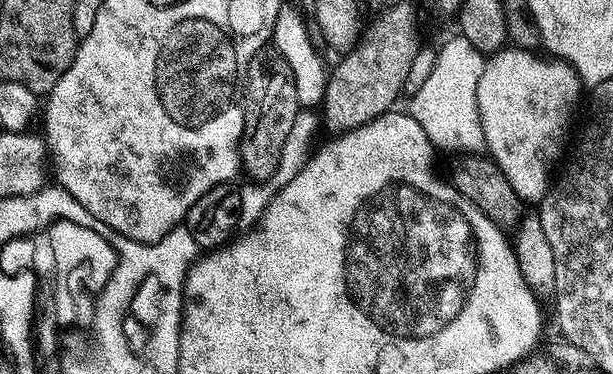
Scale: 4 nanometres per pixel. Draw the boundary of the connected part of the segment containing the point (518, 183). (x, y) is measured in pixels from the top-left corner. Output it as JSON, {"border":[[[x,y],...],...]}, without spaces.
{"border":[[[504,47],[486,58],[486,65],[476,85],[476,107],[484,131],[486,152],[523,203],[538,203],[547,194],[556,168],[555,160],[564,156],[563,140],[571,129],[571,116],[575,113],[575,104],[579,101],[581,90],[579,75],[572,65],[551,55],[539,55],[530,49]]]}

